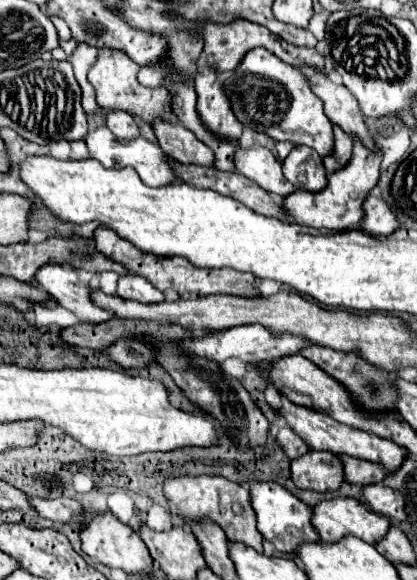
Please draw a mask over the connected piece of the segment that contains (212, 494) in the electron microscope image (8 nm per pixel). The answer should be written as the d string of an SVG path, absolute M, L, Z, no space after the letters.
M200 475L200 477L176 477L166 479L164 483L164 495L168 501L172 501L178 509L178 517L184 521L214 521L218 523L230 541L244 543L248 547L254 547L256 551L262 551L262 535L256 527L256 513L252 511L250 503L250 491L242 485L236 485L224 477L216 475Z

